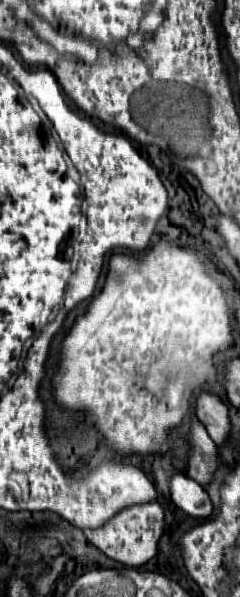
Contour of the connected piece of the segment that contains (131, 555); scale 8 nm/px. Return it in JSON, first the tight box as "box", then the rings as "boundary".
{"box":[84,501,164,567],"boundary":[[[150,501],[150,503],[142,503],[142,505],[130,505],[122,511],[118,511],[102,527],[86,529],[84,535],[94,547],[98,547],[110,559],[120,561],[124,565],[138,567],[156,555],[156,545],[162,535],[162,529],[164,529],[164,511],[156,501]]]}

